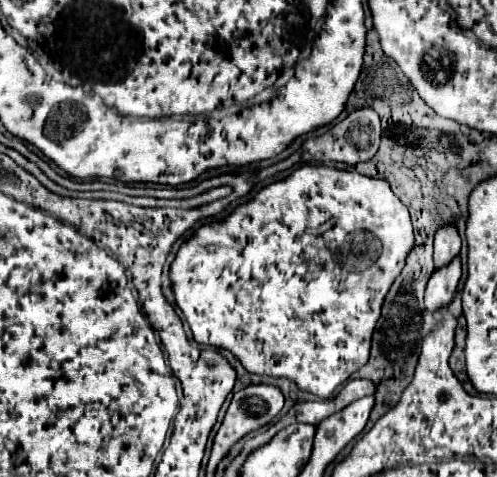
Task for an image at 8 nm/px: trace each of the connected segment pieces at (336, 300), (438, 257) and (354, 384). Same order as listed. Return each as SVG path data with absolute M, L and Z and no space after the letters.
M305 164L305 166L297 168L291 176L287 176L285 180L279 180L279 182L273 182L273 184L261 188L249 202L243 202L243 206L239 204L227 218L223 218L219 222L203 224L201 228L197 228L193 232L193 236L187 238L181 244L177 256L171 264L169 280L171 280L171 288L173 288L173 294L175 294L175 304L177 306L179 306L179 300L181 300L177 296L187 296L189 298L187 312L185 312L185 308L181 308L181 312L183 312L183 316L185 316L185 320L187 320L191 332L193 332L193 340L197 344L209 344L209 346L215 346L215 348L231 350L249 374L289 378L297 384L299 390L311 392L319 398L329 398L339 384L343 384L355 370L359 370L361 366L367 364L369 348L371 348L371 334L373 334L375 324L381 316L383 300L385 300L391 284L395 282L395 278L403 270L407 252L413 246L415 246L415 236L413 236L413 226L411 226L409 212L407 212L405 204L393 194L387 180L369 178L369 176L361 176L357 172L337 170L337 168L321 166L321 164L319 166Z
M443 226L435 234L435 268L447 266L455 256L459 256L461 250L461 238L455 230L455 226Z
M349 380L341 388L341 408L351 404L353 400L359 400L363 396L369 396L375 392L375 384L371 380Z

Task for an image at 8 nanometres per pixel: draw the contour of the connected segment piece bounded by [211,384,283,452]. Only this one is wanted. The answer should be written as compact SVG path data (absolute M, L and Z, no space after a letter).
M251 384L239 392L233 394L233 400L225 412L225 418L213 438L213 450L211 452L229 452L245 434L263 428L269 424L283 408L283 394L277 386L271 384Z

